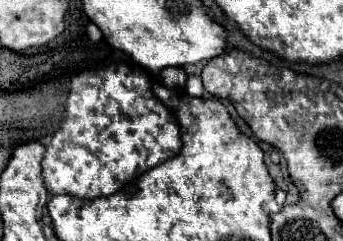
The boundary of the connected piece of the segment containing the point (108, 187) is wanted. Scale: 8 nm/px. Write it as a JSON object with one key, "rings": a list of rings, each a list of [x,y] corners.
{"rings":[[[116,64],[96,72],[82,72],[72,78],[72,88],[66,106],[66,118],[52,142],[46,146],[42,160],[42,176],[50,194],[74,194],[78,198],[96,198],[118,192],[128,180],[140,176],[148,168],[160,164],[168,156],[176,156],[180,150],[180,132],[176,132],[176,120],[168,116],[168,108],[152,96],[148,72],[142,68],[130,68]]]}

